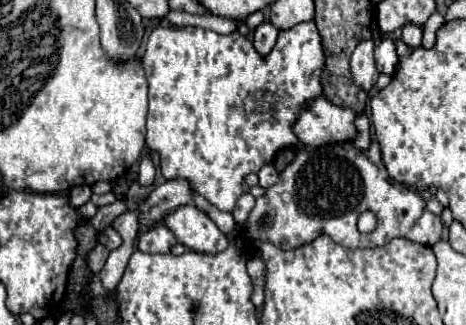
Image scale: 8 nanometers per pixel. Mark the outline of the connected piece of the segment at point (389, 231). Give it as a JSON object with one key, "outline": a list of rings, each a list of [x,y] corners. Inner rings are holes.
{"outline":[[[350,142],[314,150],[304,148],[280,174],[278,184],[268,188],[264,196],[256,198],[256,206],[246,222],[236,224],[236,230],[228,232],[226,238],[238,248],[244,248],[242,238],[246,238],[252,242],[272,242],[282,250],[304,246],[320,234],[328,234],[344,248],[376,248],[388,244],[392,238],[408,238],[432,246],[442,238],[444,224],[440,216],[430,214],[424,206],[426,202],[416,192],[388,176],[380,158],[378,142],[370,144],[364,154],[360,154]],[[366,210],[376,214],[378,224],[374,232],[360,234],[356,222]]]}

